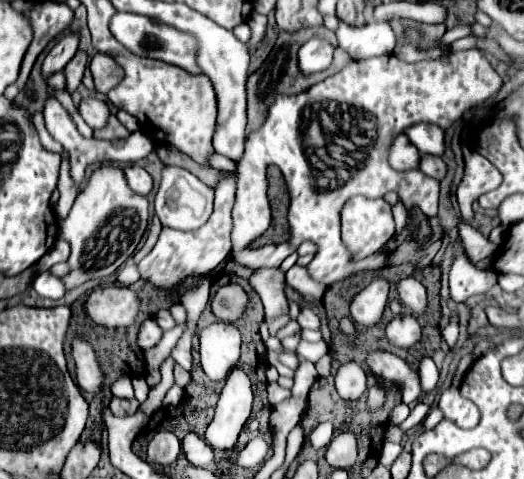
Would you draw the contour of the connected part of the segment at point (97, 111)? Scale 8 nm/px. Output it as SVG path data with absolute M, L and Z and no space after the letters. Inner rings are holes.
M83 98L77 106L79 114L83 116L83 120L91 126L91 128L103 128L107 124L107 116L109 116L109 106L107 102L99 100L99 98Z

